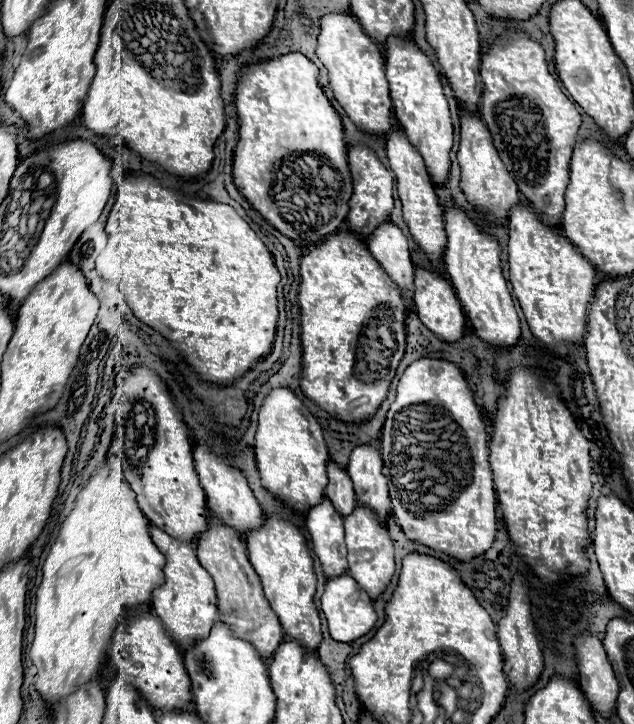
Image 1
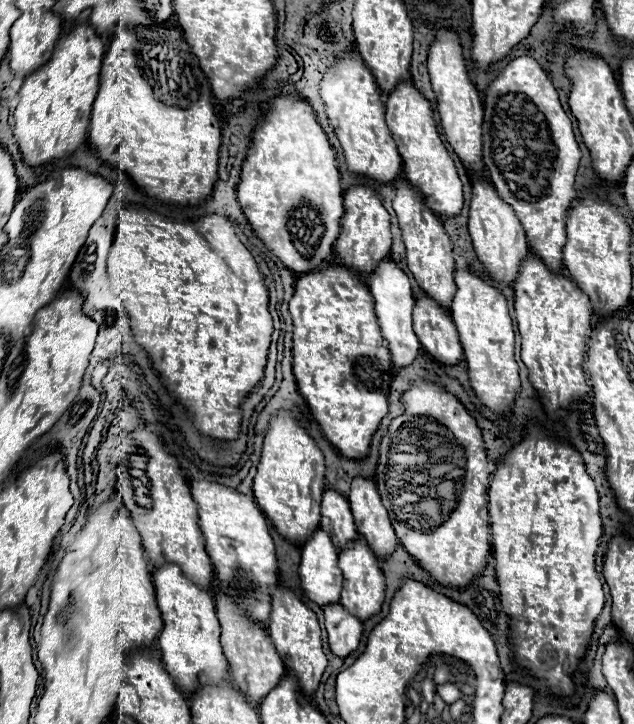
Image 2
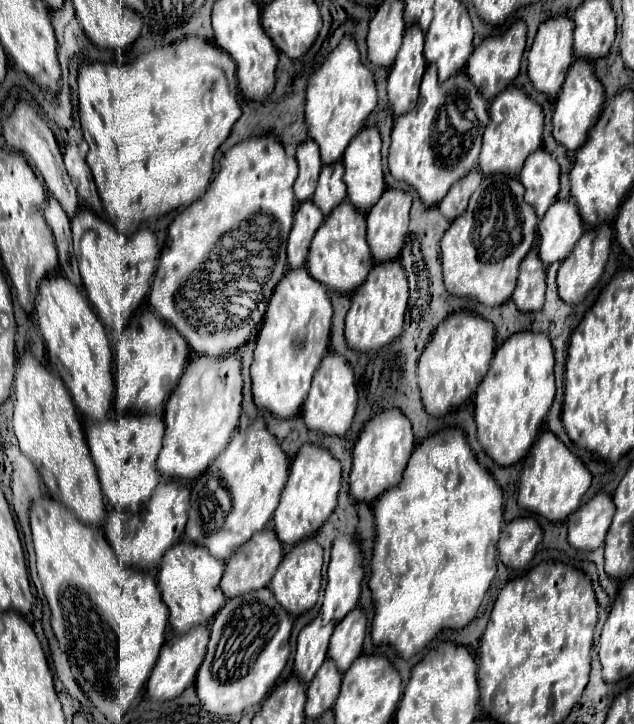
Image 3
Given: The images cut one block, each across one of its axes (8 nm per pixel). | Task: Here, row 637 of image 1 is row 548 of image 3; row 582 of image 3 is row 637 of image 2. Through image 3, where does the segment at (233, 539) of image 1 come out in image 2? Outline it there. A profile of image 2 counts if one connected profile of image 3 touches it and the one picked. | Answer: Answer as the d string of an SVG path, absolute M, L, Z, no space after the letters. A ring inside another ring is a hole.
M216 584L212 586L214 590L214 598L216 598L216 614L222 626L222 648L224 654L230 662L230 678L232 684L236 684L236 688L240 688L240 692L244 692L244 696L248 696L248 700L252 700L252 704L260 704L260 700L264 700L264 696L268 696L268 692L276 686L276 680L280 680L280 676L284 676L286 668L274 648L274 644L270 642L270 636L264 628L260 628L258 624L254 624L252 620L248 620L244 616L244 612L230 600L230 596L222 594L216 590Z

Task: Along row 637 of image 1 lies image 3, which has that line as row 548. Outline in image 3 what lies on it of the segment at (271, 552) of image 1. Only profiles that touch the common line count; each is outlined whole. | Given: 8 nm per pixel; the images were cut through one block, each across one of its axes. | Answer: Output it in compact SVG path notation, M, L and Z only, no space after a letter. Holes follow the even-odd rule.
M314 538L300 540L300 544L296 544L296 548L290 548L284 554L284 558L282 558L282 562L280 562L268 588L274 592L276 600L282 604L282 608L290 616L298 616L304 610L312 608L318 600L318 590L322 584L320 570L322 570L322 548L320 548L320 544Z

